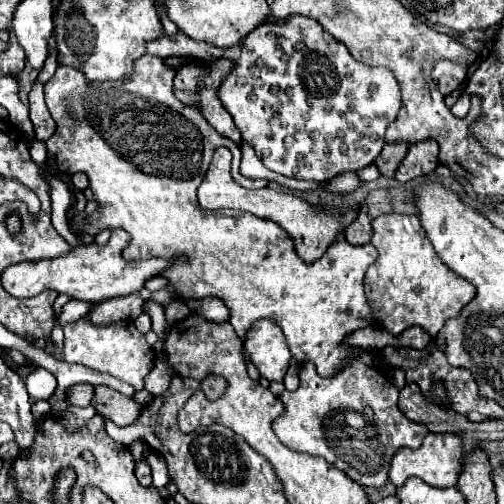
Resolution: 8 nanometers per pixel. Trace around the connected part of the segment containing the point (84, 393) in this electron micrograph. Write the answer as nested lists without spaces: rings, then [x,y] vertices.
[[[79,383],[67,389],[67,403],[73,407],[87,407],[93,399],[93,385],[89,383]]]

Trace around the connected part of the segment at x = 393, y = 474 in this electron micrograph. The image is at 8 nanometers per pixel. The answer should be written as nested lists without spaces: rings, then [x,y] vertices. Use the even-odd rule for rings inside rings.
[[[432,433],[423,439],[423,445],[419,449],[409,449],[403,447],[393,455],[391,461],[391,471],[389,471],[389,479],[395,483],[395,487],[401,487],[405,483],[405,479],[409,477],[419,477],[425,483],[433,485],[433,487],[455,487],[457,485],[457,477],[461,473],[461,459],[463,459],[463,441],[461,437],[453,435],[453,433]]]

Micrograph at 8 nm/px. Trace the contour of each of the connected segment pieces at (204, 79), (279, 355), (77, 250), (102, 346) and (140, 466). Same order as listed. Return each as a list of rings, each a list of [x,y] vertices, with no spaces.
[[[219,57],[219,59],[215,59],[215,61],[193,59],[191,63],[185,63],[185,65],[181,65],[181,67],[177,69],[175,79],[173,79],[173,93],[175,93],[175,97],[177,97],[181,103],[197,105],[197,107],[199,107],[199,113],[207,119],[207,123],[209,123],[219,135],[223,135],[223,137],[231,139],[233,143],[241,145],[241,133],[237,131],[237,127],[235,127],[233,119],[231,119],[229,111],[225,111],[225,107],[221,105],[221,101],[219,101],[219,97],[217,97],[217,89],[221,87],[223,79],[233,71],[233,67],[235,67],[235,61],[223,59],[223,57]]]
[[[261,319],[253,323],[247,331],[243,349],[251,363],[259,369],[261,377],[267,381],[283,381],[291,353],[283,331],[273,321]]]
[[[113,229],[111,239],[107,245],[83,245],[73,247],[69,255],[61,255],[57,259],[41,259],[41,261],[23,261],[17,265],[9,265],[3,275],[3,287],[13,297],[33,297],[39,295],[45,289],[53,289],[57,293],[65,293],[71,299],[83,299],[83,301],[105,301],[111,297],[121,297],[135,293],[143,287],[143,283],[155,275],[159,275],[169,261],[163,259],[149,259],[149,261],[135,261],[129,263],[123,259],[123,249],[129,245],[129,235],[123,229]]]
[[[87,317],[67,323],[65,331],[65,361],[81,363],[95,371],[109,373],[129,385],[135,391],[143,389],[143,377],[153,369],[153,349],[147,345],[145,335],[139,335],[133,321],[117,321],[113,325],[93,325]]]
[[[145,459],[137,461],[137,465],[135,465],[135,475],[137,475],[137,479],[139,479],[141,485],[147,485],[147,487],[151,485],[151,467],[147,465]]]

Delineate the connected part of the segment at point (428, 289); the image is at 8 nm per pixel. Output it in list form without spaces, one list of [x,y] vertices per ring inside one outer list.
[[[389,213],[373,219],[371,225],[371,245],[379,251],[379,257],[367,269],[363,287],[373,321],[385,327],[391,335],[399,335],[405,329],[419,325],[431,337],[435,337],[443,327],[445,319],[457,317],[461,307],[465,307],[465,303],[473,299],[475,287],[471,287],[469,281],[453,273],[439,261],[431,241],[427,239],[415,215]]]

